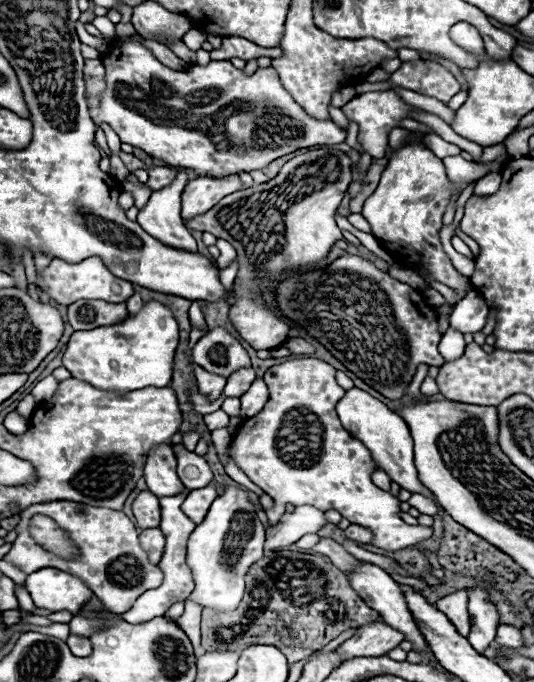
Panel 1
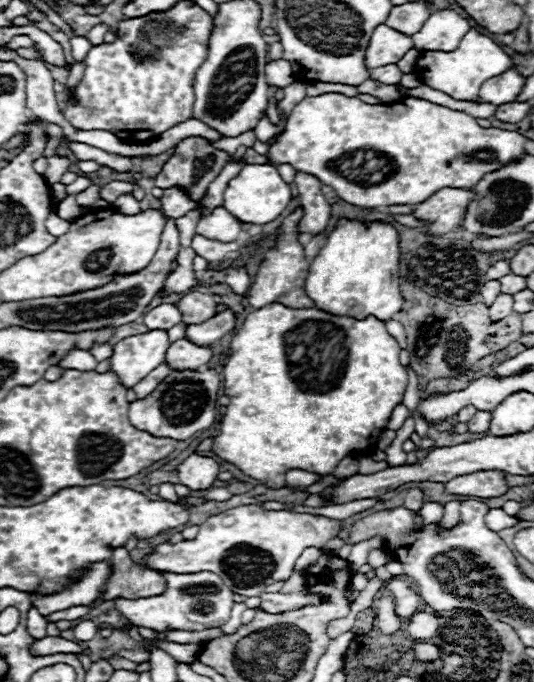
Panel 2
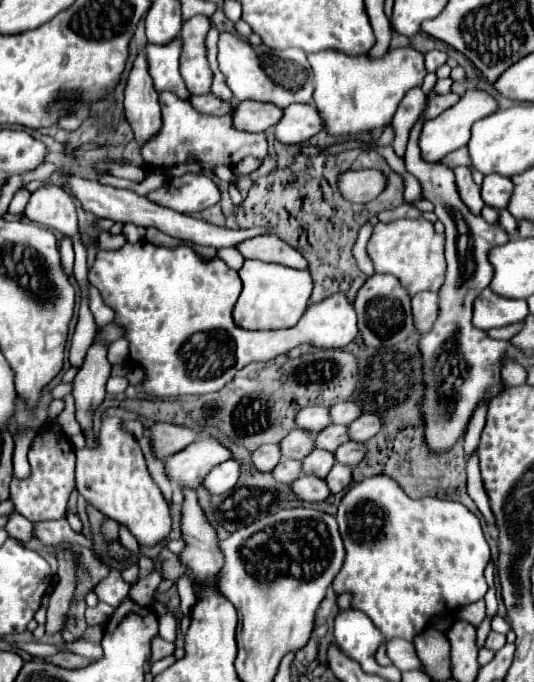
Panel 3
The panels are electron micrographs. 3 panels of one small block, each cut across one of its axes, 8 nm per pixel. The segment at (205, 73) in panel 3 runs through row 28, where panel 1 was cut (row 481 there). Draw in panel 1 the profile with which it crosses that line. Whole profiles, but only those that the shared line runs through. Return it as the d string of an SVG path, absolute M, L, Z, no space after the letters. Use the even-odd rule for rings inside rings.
M174 444L172 448L178 460L178 476L186 488L196 490L200 486L206 486L212 480L212 470L202 456L188 452L184 444Z

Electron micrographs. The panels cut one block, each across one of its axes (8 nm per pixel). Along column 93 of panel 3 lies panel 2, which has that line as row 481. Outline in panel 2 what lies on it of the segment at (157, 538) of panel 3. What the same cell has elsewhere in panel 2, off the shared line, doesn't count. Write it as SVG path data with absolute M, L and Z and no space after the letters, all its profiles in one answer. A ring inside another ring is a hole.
M482 470L482 472L456 476L444 486L446 486L446 492L450 494L462 494L462 496L474 496L474 498L502 496L508 490L508 484L500 470L488 470L488 472Z

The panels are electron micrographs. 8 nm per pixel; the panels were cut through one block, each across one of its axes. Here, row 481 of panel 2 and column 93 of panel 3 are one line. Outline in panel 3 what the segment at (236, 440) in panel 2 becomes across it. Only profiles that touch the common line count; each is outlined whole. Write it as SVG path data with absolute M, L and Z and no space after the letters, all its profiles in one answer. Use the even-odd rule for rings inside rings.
M138 240L136 244L130 244L126 242L122 248L118 250L108 250L108 252L98 252L96 258L94 258L94 264L90 268L90 282L92 286L96 286L104 298L104 304L110 306L112 310L116 310L116 316L114 316L114 324L124 328L124 338L130 342L130 352L128 352L128 362L134 364L134 366L140 366L146 374L146 378L142 380L140 388L146 396L152 396L152 398L158 398L158 400L174 400L174 398L180 398L180 396L202 396L202 394L210 394L210 392L218 392L222 390L238 370L242 370L244 366L252 364L252 362L266 362L266 360L272 360L276 358L278 354L284 354L289 352L292 348L296 348L298 344L312 344L316 348L344 348L348 346L354 336L358 334L358 328L356 328L356 312L352 308L352 304L346 300L344 294L336 294L336 296L330 296L326 300L322 300L320 304L312 304L308 306L308 310L304 312L304 316L300 318L296 326L292 328L279 329L279 330L257 330L249 331L242 330L234 324L232 320L232 306L236 302L236 296L240 294L240 278L238 278L238 272L228 268L220 258L202 258L200 254L196 254L192 248L188 246L178 246L178 248L164 248L164 246L156 246L156 244L150 244L146 240Z

